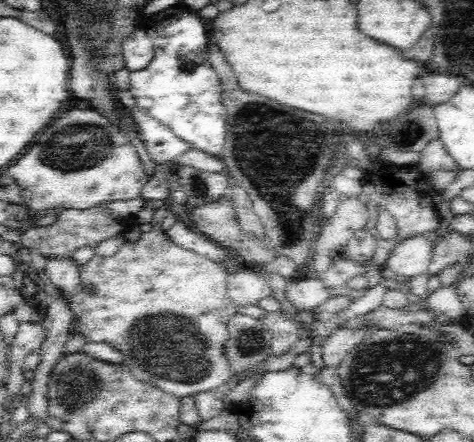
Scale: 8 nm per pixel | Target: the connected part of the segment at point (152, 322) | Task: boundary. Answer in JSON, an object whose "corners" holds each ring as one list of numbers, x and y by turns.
{"corners":[[154,225,154,229,148,232,142,232,136,242,124,240,122,246,112,256,102,257,98,254,91,253,87,262,79,267,80,288,78,293,74,294,70,301,70,309,73,311,77,329,81,336,87,342,106,343,117,349,123,357,122,363,129,367,130,372,136,379,140,379,148,384,152,384,165,394,174,395,178,398,195,395,203,391,212,391,217,387,224,385,231,379,231,367,228,358,225,356,223,347,228,341,229,333,227,332,226,321,237,314,234,302,229,298,228,292,228,271,222,262,214,262,194,251,176,245,168,237,167,232,160,229,160,225]]}

